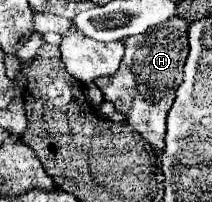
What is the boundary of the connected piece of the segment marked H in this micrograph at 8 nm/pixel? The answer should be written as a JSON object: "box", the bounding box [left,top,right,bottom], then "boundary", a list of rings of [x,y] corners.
{"box":[96,16,188,146],"boundary":[[[172,16],[166,22],[154,26],[142,36],[126,40],[126,54],[116,74],[110,78],[96,78],[96,86],[102,90],[106,102],[112,102],[116,112],[128,114],[128,124],[138,130],[152,146],[164,146],[166,114],[174,102],[176,88],[182,84],[182,68],[188,56],[188,22],[180,16]]]}

